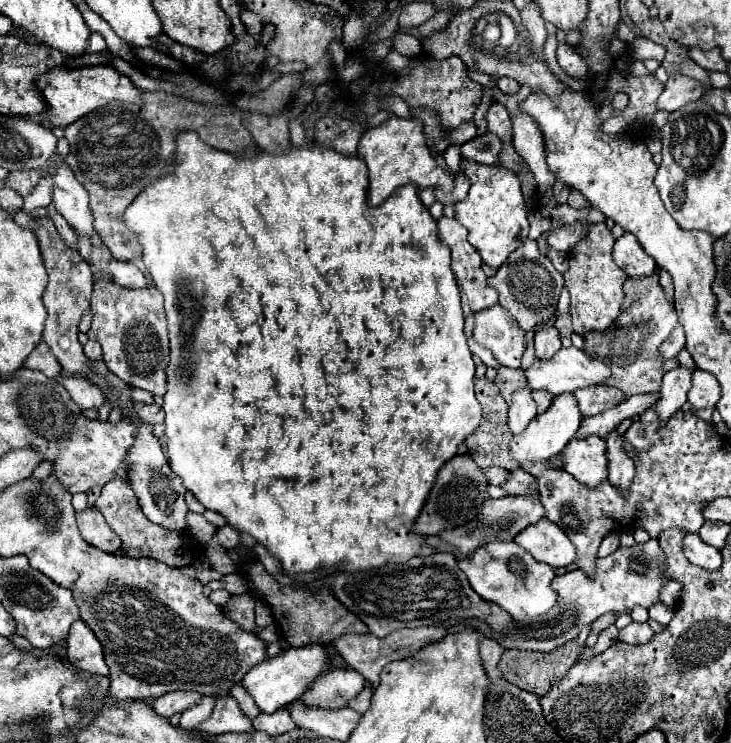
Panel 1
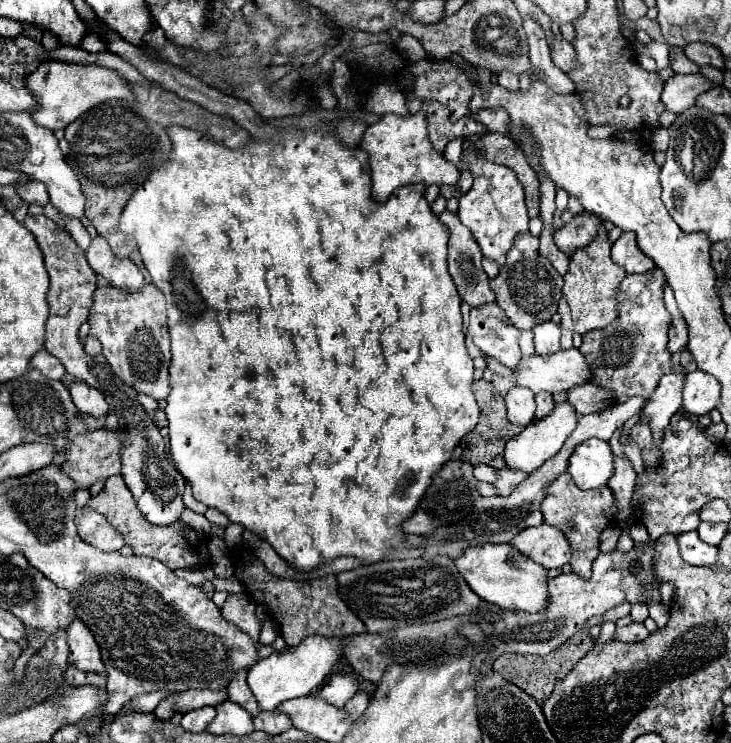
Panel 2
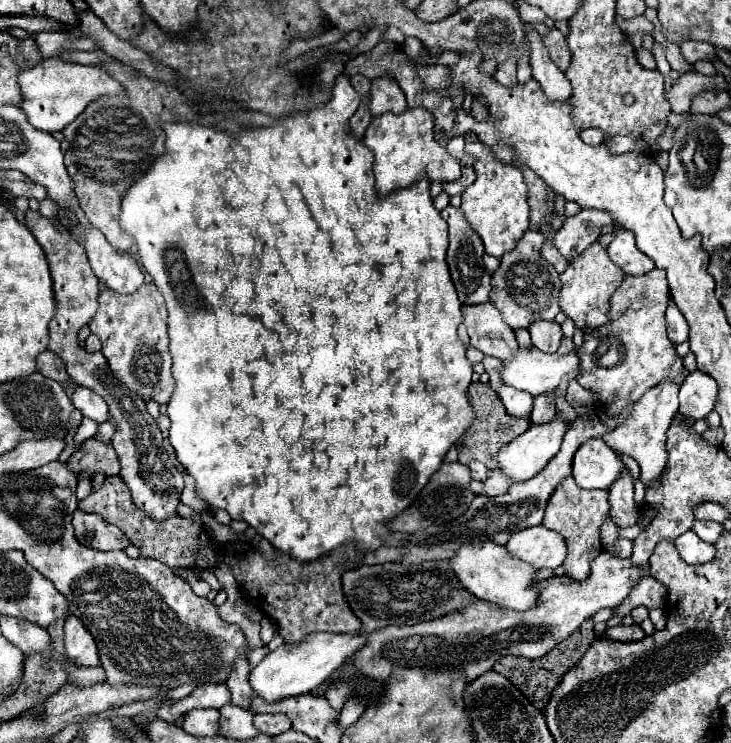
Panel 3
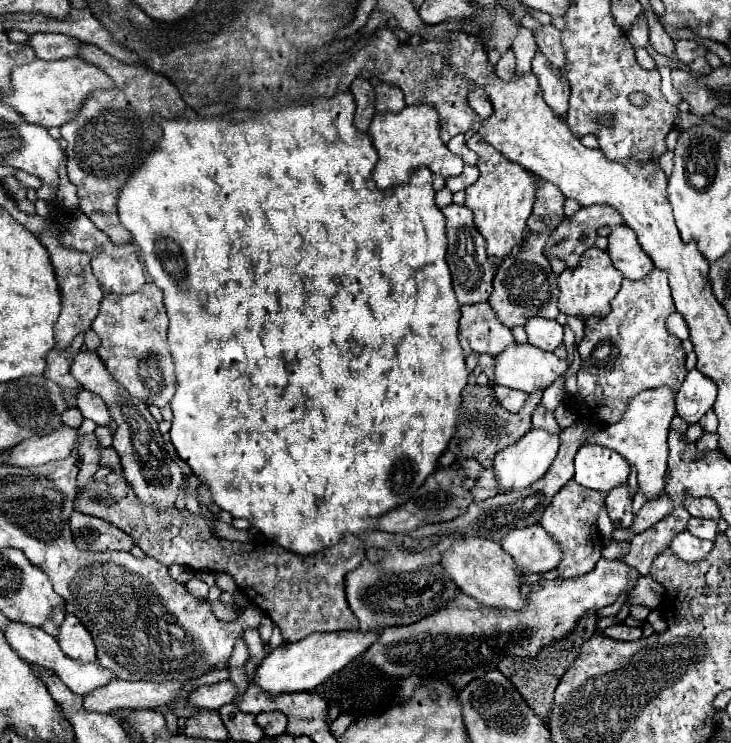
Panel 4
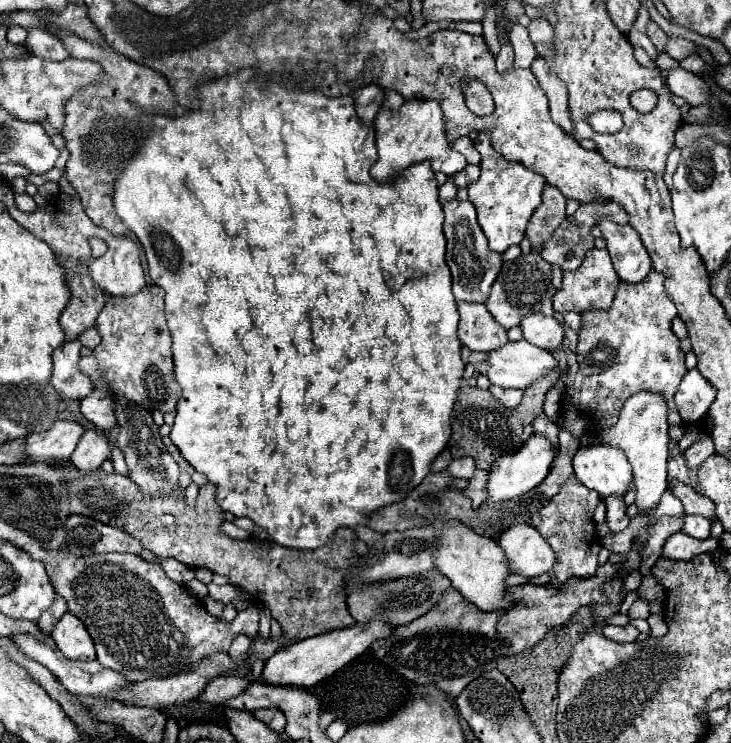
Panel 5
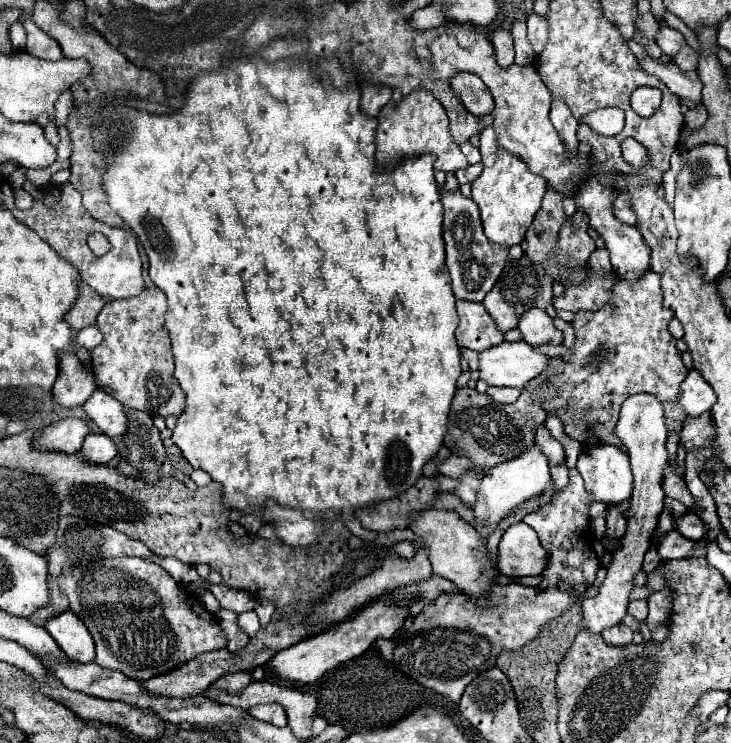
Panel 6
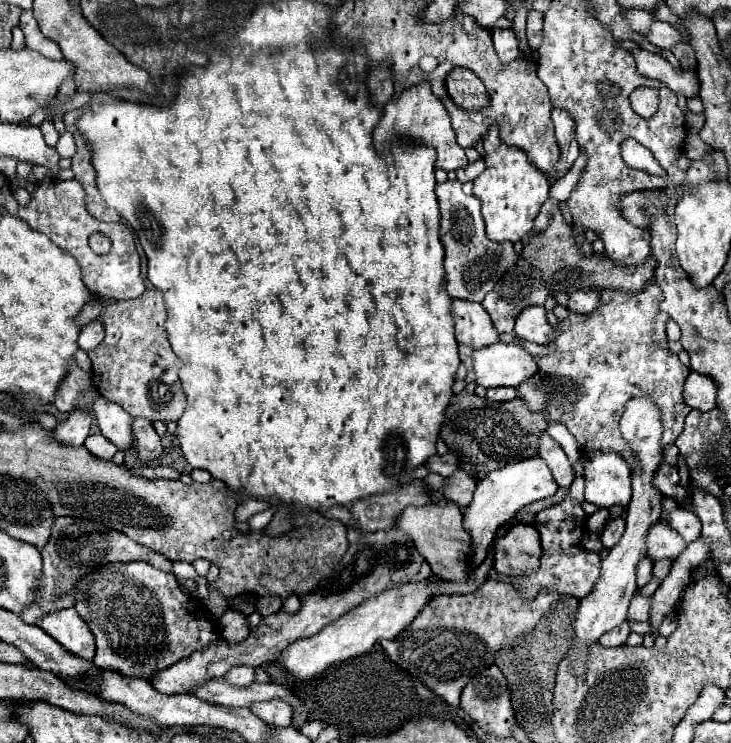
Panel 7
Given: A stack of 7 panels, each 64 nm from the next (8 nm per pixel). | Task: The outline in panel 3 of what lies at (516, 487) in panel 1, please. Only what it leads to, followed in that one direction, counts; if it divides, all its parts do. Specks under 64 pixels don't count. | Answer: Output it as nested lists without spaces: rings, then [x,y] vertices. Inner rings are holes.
[[[492,470],[490,476],[482,484],[484,484],[484,490],[482,490],[484,496],[498,496],[498,494],[508,492],[508,488],[510,488],[512,482],[504,480],[504,474],[500,470]]]

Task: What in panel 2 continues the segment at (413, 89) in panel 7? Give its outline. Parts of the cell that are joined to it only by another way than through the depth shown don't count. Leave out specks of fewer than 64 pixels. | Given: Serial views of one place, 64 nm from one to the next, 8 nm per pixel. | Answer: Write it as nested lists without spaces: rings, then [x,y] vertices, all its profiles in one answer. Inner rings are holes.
[[[384,114],[376,124],[368,126],[364,132],[364,138],[360,142],[360,148],[364,148],[370,156],[370,170],[372,170],[372,196],[374,200],[382,202],[386,200],[396,188],[406,184],[424,182],[430,184],[456,184],[460,178],[460,170],[444,158],[442,152],[438,152],[430,138],[428,138],[428,122],[426,114],[408,114],[408,116],[396,116],[396,114]]]

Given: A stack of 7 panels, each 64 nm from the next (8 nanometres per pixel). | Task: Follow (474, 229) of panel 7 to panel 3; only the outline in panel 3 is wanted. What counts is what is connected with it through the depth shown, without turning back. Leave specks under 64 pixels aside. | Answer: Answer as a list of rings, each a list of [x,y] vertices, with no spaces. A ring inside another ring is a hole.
[[[446,206],[442,212],[442,218],[448,222],[448,238],[450,238],[450,248],[448,248],[448,266],[450,266],[450,276],[456,286],[458,298],[462,304],[482,304],[488,302],[490,294],[490,272],[482,262],[484,256],[484,244],[480,236],[468,226],[468,220],[464,218],[464,212],[454,206]]]

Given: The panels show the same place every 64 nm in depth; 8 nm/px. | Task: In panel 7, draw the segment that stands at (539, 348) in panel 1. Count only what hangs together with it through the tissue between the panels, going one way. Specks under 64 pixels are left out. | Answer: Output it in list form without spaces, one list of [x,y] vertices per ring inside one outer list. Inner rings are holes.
[[[544,306],[524,308],[524,312],[520,312],[520,316],[516,318],[514,334],[536,344],[546,344],[548,340],[552,340],[552,326],[546,320]]]

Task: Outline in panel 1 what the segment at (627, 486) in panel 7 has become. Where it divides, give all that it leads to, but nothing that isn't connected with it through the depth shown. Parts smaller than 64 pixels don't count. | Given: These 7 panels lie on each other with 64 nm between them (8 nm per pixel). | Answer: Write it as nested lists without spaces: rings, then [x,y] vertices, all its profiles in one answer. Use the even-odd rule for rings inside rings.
[[[588,436],[584,440],[572,438],[562,452],[562,460],[564,470],[588,488],[594,488],[608,478],[606,442],[598,436]]]

